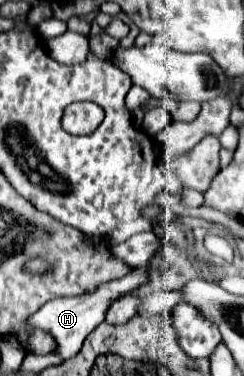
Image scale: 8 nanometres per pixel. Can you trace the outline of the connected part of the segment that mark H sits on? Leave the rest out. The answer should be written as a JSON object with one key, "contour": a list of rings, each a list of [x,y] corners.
{"contour":[[[133,268],[127,276],[123,276],[119,280],[113,280],[113,282],[107,282],[107,284],[99,286],[95,292],[91,292],[91,294],[81,294],[81,296],[73,296],[73,298],[57,298],[57,300],[47,302],[33,316],[29,316],[25,324],[31,330],[49,332],[53,336],[53,340],[57,342],[55,354],[59,354],[63,360],[69,360],[69,358],[73,358],[73,354],[77,354],[77,350],[81,350],[83,340],[87,338],[87,334],[91,330],[95,330],[95,326],[105,320],[105,310],[107,310],[109,302],[113,298],[119,298],[119,296],[139,288],[145,280],[147,280],[147,268]]]}

